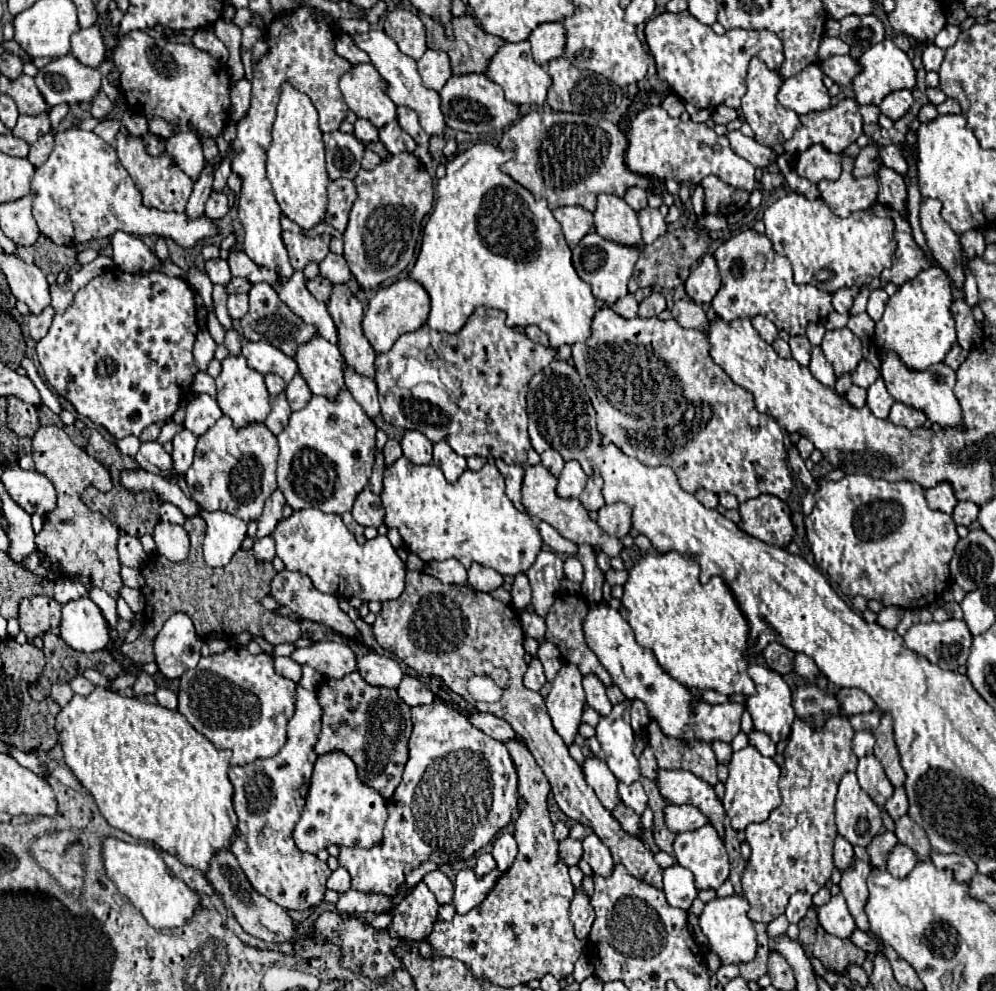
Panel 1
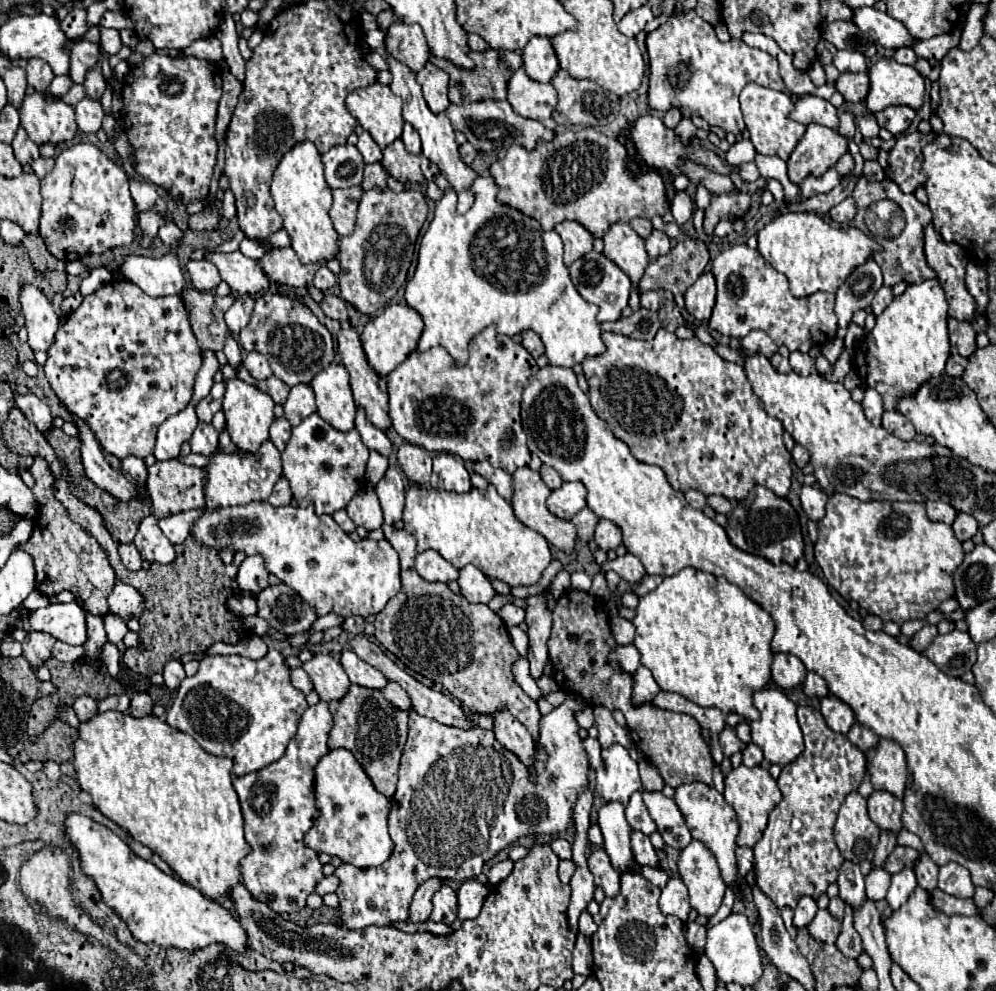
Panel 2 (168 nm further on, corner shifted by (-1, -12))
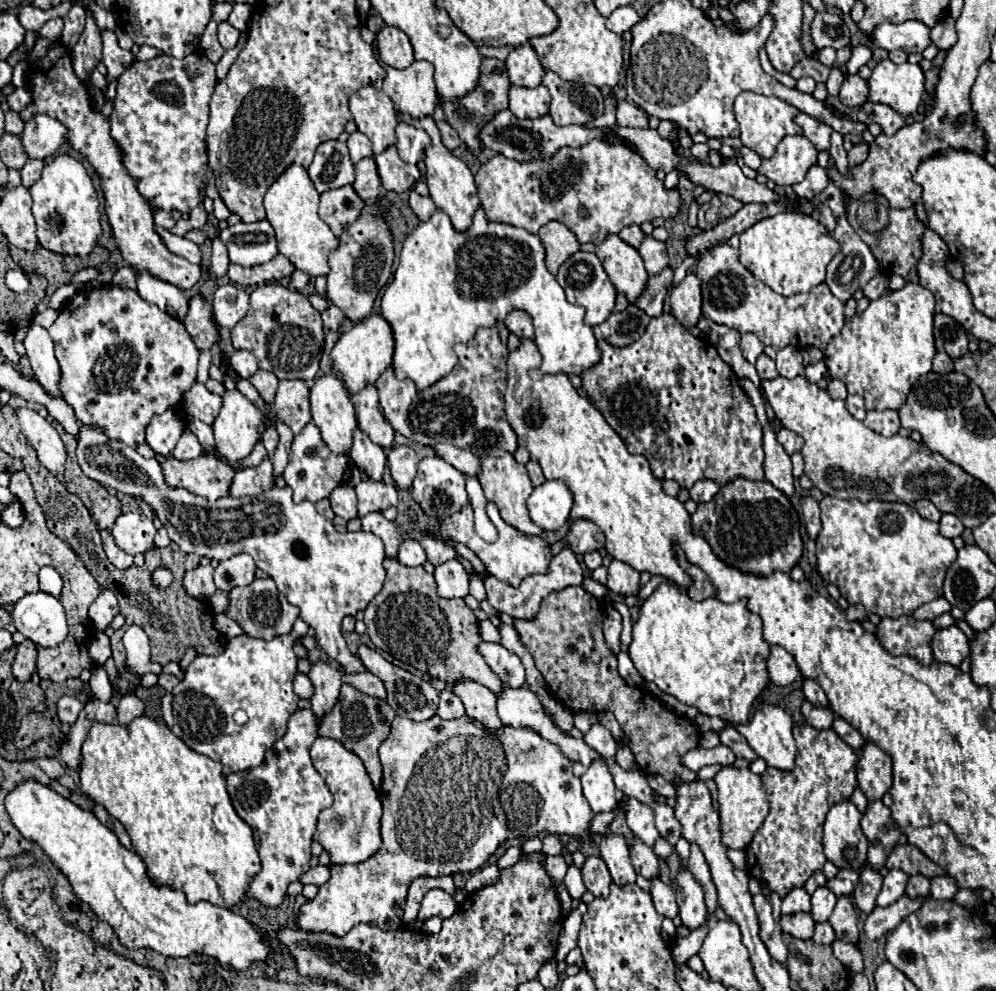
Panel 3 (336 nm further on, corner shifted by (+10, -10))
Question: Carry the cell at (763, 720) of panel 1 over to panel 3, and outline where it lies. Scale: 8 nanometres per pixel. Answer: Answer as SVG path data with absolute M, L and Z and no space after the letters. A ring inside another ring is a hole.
M763 703L755 711L751 723L737 725L737 731L749 741L767 767L791 771L795 767L795 741L791 727L793 721L781 707Z

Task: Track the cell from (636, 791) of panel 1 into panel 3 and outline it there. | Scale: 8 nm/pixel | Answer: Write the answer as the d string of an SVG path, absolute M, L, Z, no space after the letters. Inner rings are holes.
M625 799L625 807L627 807L627 811L625 811L627 825L631 827L635 837L639 837L645 845L653 847L661 835L653 823L655 815L653 815L651 807L647 807L645 803L639 803L637 799Z

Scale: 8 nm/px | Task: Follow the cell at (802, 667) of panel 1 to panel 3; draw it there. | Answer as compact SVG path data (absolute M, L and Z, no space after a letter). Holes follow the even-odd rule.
M805 679L805 683L803 683L803 693L805 693L807 701L811 701L811 703L817 705L817 707L823 707L821 695L819 695L817 691L819 691L819 685L817 685L813 679Z

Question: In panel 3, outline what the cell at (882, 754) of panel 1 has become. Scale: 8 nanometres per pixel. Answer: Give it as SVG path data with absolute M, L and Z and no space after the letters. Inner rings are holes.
M867 741L857 763L859 789L869 801L877 801L891 787L891 757Z

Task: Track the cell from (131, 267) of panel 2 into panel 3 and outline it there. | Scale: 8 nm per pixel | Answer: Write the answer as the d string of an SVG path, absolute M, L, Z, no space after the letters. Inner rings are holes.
M141 271L137 275L137 293L147 303L157 305L159 309L167 311L175 319L183 319L183 315L187 315L189 299L185 297L185 293L181 289L177 289L175 285L171 285L171 283L155 279L147 271Z

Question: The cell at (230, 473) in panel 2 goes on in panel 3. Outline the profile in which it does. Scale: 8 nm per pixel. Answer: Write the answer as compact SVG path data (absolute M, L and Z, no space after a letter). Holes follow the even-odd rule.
M265 459L257 467L247 467L235 473L233 485L231 485L231 495L233 497L243 497L243 495L259 495L275 485L275 475L273 475L273 465L271 459Z

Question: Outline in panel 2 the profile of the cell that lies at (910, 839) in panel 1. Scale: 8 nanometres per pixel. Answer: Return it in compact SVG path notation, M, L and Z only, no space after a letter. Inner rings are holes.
M920 853L916 865L914 865L914 873L918 879L920 887L928 887L930 891L936 889L936 879L938 879L938 865L934 865L934 861L930 861L928 853Z

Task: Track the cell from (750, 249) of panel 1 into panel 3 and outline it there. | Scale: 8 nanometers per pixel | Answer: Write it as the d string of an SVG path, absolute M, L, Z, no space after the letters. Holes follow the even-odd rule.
M719 243L715 247L711 247L699 261L697 261L697 269L695 275L701 279L701 291L703 291L703 317L719 323L719 325L727 325L731 329L737 329L739 333L755 333L763 345L771 345L775 349L783 349L787 345L791 347L817 347L817 349L825 349L827 341L831 335L837 333L829 333L829 331L841 331L843 327L843 307L845 303L841 299L837 299L829 287L825 283L813 287L809 293L797 293L791 297L783 297L779 293L775 293L771 287L767 287L763 281L755 279L751 271L747 271L741 263L739 263L739 251L729 247L727 243Z

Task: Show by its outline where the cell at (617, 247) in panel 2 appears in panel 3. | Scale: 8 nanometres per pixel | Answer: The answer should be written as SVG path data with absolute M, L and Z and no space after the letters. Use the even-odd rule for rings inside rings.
M609 235L597 245L597 257L601 259L613 287L623 293L629 303L635 303L645 291L649 279L637 249L621 241L617 235Z

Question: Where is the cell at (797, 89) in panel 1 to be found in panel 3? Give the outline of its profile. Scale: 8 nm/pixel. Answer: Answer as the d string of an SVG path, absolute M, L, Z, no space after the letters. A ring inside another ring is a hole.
M799 113L795 117L795 123L801 125L803 135L815 145L817 151L829 151L829 135L833 131L829 125L825 125L815 117L809 117L807 113Z

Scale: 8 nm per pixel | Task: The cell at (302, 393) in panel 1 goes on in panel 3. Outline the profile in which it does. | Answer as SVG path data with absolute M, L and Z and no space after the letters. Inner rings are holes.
M279 381L275 415L293 429L294 435L299 435L299 431L311 421L309 385L305 381Z

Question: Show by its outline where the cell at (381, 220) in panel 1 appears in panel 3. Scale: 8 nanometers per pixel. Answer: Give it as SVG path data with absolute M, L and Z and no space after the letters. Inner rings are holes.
M367 205L361 217L351 223L339 237L339 249L329 255L329 275L327 275L327 299L339 307L353 323L369 317L375 297L387 283L393 265L393 237L391 227L381 219L373 205Z

